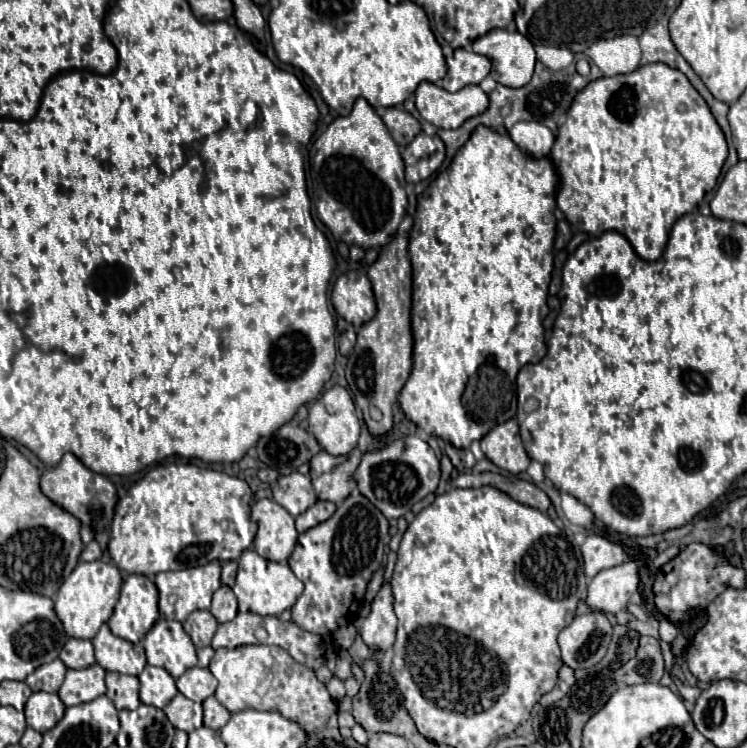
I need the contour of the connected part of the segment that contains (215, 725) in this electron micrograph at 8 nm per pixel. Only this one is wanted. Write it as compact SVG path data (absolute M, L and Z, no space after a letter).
M209 696L205 702L203 702L203 724L207 728L213 728L213 730L219 730L227 724L231 712L215 698L215 696Z

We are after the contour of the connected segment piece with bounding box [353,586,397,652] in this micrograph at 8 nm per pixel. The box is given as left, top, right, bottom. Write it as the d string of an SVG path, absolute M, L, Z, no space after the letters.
M381 586L379 594L371 604L371 612L365 618L357 618L355 622L357 632L361 634L363 642L373 652L385 652L395 642L397 630L397 616L393 612L393 596L389 586Z

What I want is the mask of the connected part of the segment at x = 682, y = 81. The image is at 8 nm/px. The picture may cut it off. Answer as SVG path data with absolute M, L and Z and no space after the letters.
M655 62L631 74L591 80L577 92L549 158L561 178L557 206L575 230L593 236L615 230L629 240L639 258L657 260L665 250L673 222L693 212L705 194L715 188L727 160L727 142L707 102L685 74L663 62Z

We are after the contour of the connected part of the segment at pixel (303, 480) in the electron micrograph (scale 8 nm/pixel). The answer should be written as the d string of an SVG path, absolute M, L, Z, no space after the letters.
M299 472L281 476L271 488L275 502L281 504L291 516L299 516L301 512L305 512L309 506L317 502L311 480Z

